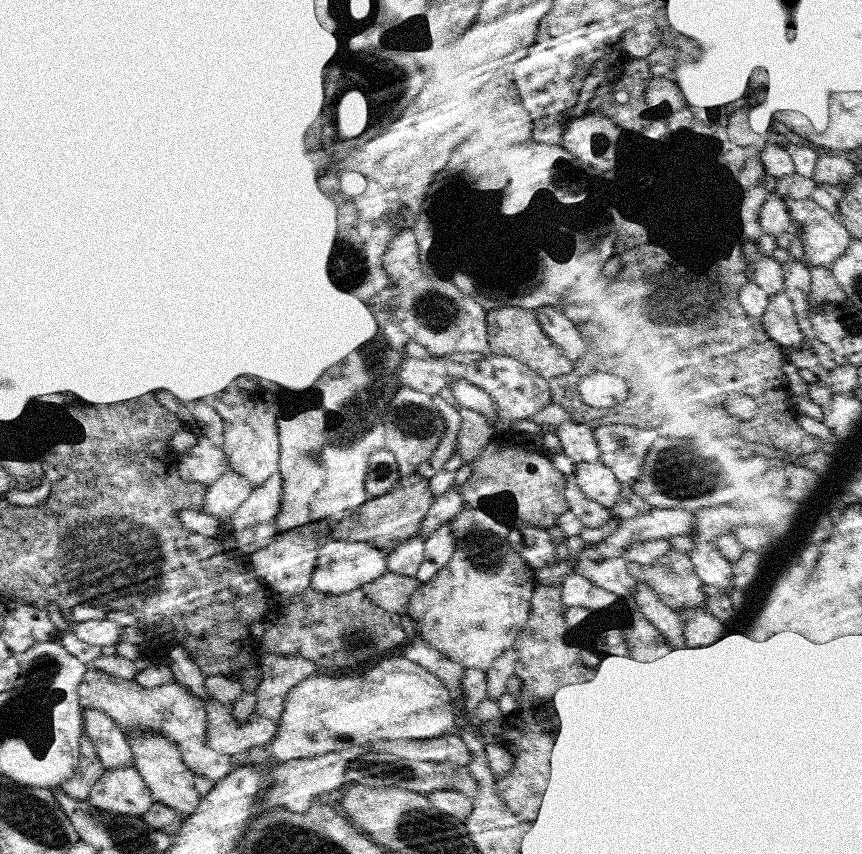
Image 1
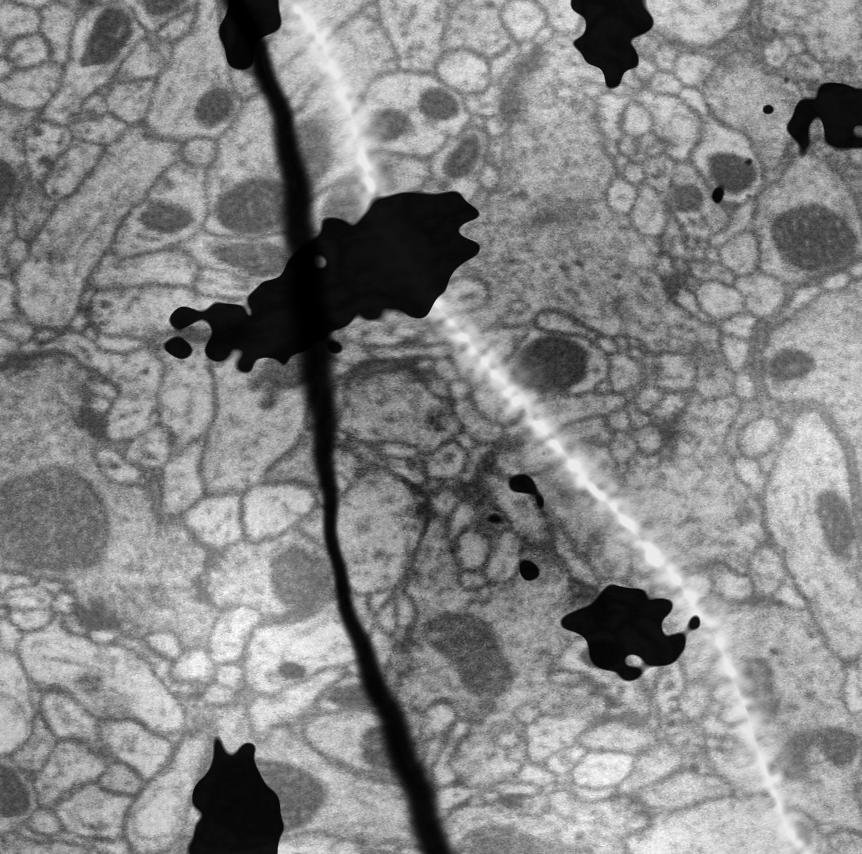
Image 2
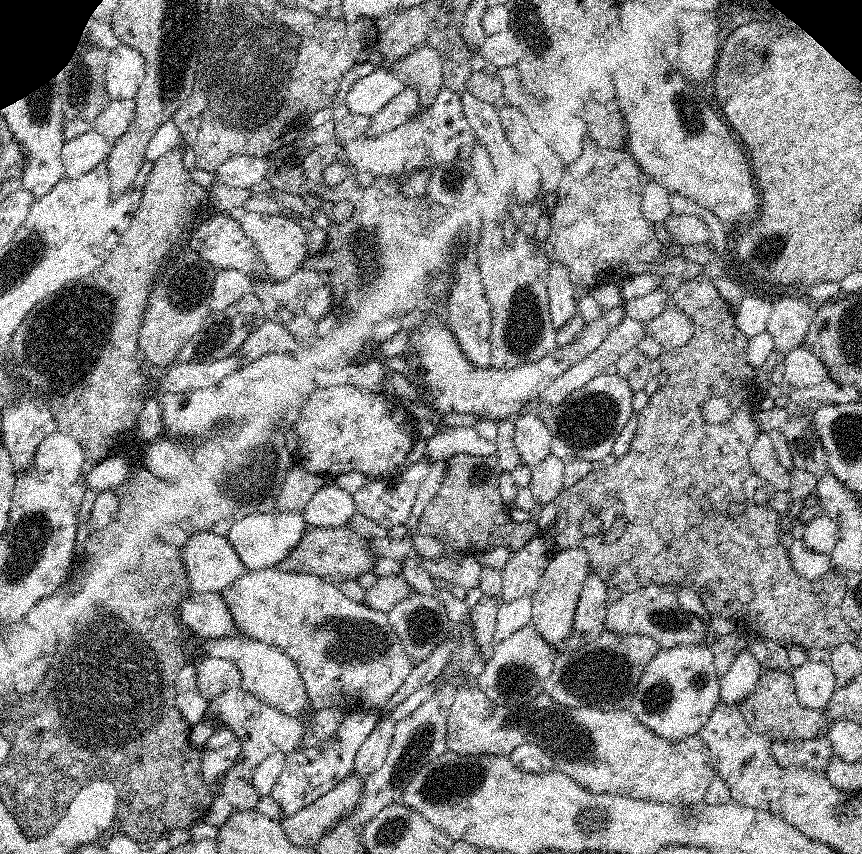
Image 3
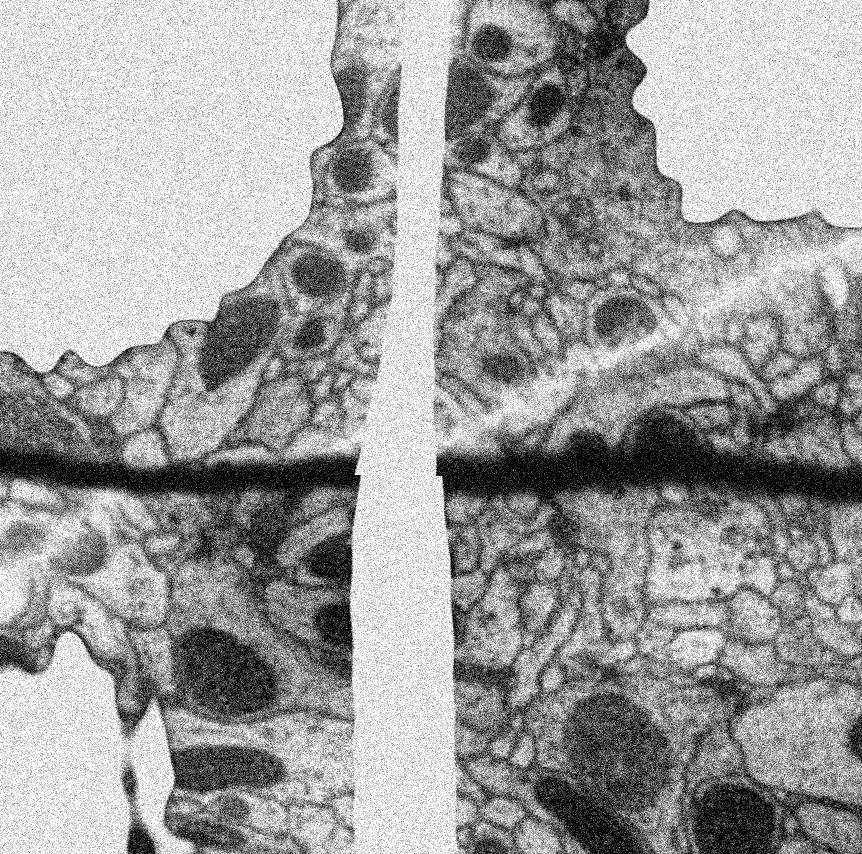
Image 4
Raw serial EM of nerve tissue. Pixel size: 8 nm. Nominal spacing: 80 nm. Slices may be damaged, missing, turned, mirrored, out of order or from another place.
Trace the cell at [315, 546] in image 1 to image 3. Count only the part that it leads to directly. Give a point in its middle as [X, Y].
[210, 560]

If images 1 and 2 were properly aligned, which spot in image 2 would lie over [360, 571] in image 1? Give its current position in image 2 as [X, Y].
[294, 504]

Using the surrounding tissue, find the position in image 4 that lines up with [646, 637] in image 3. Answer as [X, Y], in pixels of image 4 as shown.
[522, 100]

